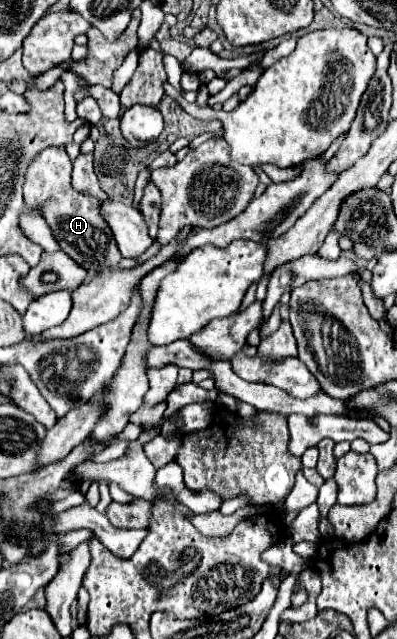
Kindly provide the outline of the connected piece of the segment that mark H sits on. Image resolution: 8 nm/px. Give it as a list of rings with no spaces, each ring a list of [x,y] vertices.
[[[51,146],[47,150],[41,150],[35,156],[35,162],[27,166],[23,200],[29,208],[41,210],[61,250],[67,252],[79,266],[83,266],[91,274],[97,274],[103,268],[115,268],[121,260],[121,254],[107,222],[99,214],[99,200],[89,198],[89,194],[77,192],[71,186],[71,173],[72,162],[63,146]]]

